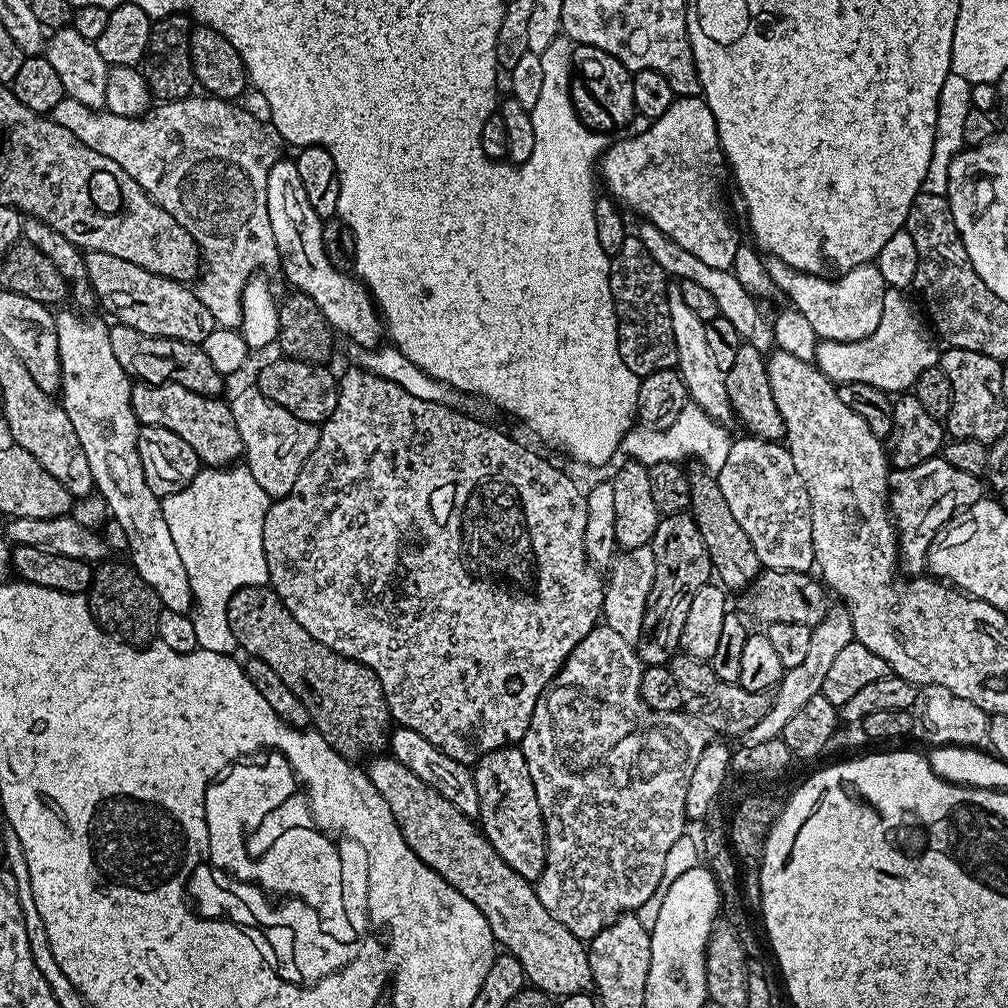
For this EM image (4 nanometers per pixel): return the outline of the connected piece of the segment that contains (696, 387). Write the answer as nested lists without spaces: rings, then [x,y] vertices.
[[[669,287],[668,305],[670,306],[670,326],[674,330],[674,342],[678,346],[676,368],[688,391],[689,401],[696,404],[717,424],[731,425],[734,417],[730,406],[730,398],[726,394],[725,373],[714,364],[713,355],[710,354],[709,345],[706,343],[705,321],[700,320],[688,309],[679,287]]]

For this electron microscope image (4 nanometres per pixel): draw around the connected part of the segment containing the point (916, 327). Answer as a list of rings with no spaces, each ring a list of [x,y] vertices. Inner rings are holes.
[[[888,288],[885,291],[882,318],[874,334],[861,340],[853,340],[851,345],[820,340],[817,343],[816,356],[814,355],[814,363],[820,373],[837,386],[850,382],[866,382],[889,394],[907,393],[922,371],[938,364],[941,349],[936,348],[933,329],[926,323],[925,317],[918,308],[916,313],[915,306],[904,296],[907,295],[899,288]],[[848,351],[852,351],[856,364],[848,364]]]

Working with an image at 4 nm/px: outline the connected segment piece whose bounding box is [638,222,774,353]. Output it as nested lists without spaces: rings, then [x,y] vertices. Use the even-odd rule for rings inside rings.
[[[647,222],[641,223],[641,225],[638,235],[642,246],[646,246],[646,250],[650,250],[650,256],[654,258],[654,262],[658,262],[658,266],[662,266],[662,270],[668,273],[669,277],[698,282],[704,289],[710,290],[710,294],[714,294],[714,302],[718,302],[720,315],[725,316],[737,327],[741,337],[747,343],[754,345],[762,353],[767,353],[773,347],[773,325],[768,320],[767,322],[756,320],[760,316],[760,310],[756,306],[758,305],[757,299],[742,286],[732,270],[706,266],[706,262],[694,258],[694,254],[690,254],[690,250],[682,250],[682,246],[678,246],[678,242],[674,242],[674,238],[662,234],[662,230],[658,230],[658,226]]]

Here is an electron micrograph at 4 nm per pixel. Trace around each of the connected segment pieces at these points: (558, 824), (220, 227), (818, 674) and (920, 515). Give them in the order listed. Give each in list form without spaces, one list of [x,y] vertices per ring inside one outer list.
[[[526,762],[526,766],[530,770],[530,778],[534,782],[539,809],[542,810],[547,846],[547,858],[544,861],[543,872],[534,886],[536,893],[542,906],[546,907],[546,910],[558,922],[561,922],[562,926],[570,930],[580,940],[589,942],[604,927],[614,923],[622,915],[633,913],[639,909],[657,890],[658,884],[662,880],[666,853],[670,847],[674,846],[674,842],[684,834],[686,828],[686,822],[672,822],[672,784],[666,784],[666,782],[684,782],[684,778],[680,774],[680,776],[672,776],[670,780],[660,778],[660,776],[652,780],[652,768],[612,768],[612,772],[608,772],[608,768],[604,768],[604,776],[600,776],[600,768],[564,768],[564,772],[560,772],[560,768],[544,768],[542,770],[538,764],[530,765],[530,762]]]
[[[193,94],[181,100],[161,103],[156,113],[153,111],[147,118],[141,118],[87,108],[73,96],[65,96],[50,113],[51,120],[58,122],[58,126],[66,126],[78,142],[118,162],[118,166],[122,166],[122,170],[142,186],[144,193],[166,209],[194,238],[204,265],[193,292],[206,310],[214,315],[217,325],[228,329],[239,329],[242,325],[241,294],[249,280],[264,270],[260,268],[275,269],[280,262],[280,251],[274,242],[274,226],[270,226],[266,186],[269,172],[282,158],[283,152],[280,151],[285,151],[286,145],[284,139],[276,135],[275,126],[257,120],[254,113],[240,106],[216,96]]]
[[[843,606],[829,607],[826,618],[812,628],[809,650],[804,661],[785,671],[775,689],[770,710],[766,710],[766,718],[762,718],[762,722],[758,722],[758,726],[754,726],[754,730],[750,730],[743,736],[743,743],[758,746],[758,742],[770,742],[783,737],[786,723],[790,722],[791,718],[794,718],[795,714],[798,714],[811,698],[820,695],[823,679],[830,671],[836,655],[854,639],[853,622],[847,608]]]
[[[933,458],[918,466],[898,468],[888,474],[888,507],[896,526],[898,541],[898,564],[901,569],[909,568],[909,573],[920,574],[925,571],[928,563],[928,551],[937,532],[945,527],[957,514],[974,506],[974,502],[985,499],[986,484],[983,479],[974,474],[966,474],[966,470],[958,470],[950,466],[943,458]]]

